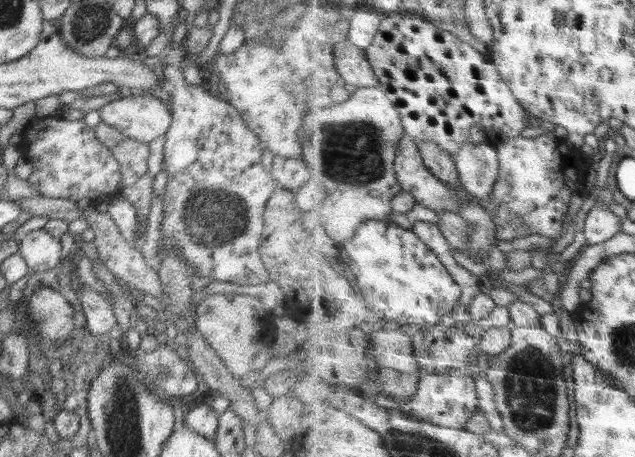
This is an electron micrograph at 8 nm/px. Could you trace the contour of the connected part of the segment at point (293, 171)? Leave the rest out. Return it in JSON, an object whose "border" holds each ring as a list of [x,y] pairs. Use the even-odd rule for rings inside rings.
{"border":[[[274,155],[269,166],[271,176],[279,183],[279,187],[296,192],[307,180],[312,179],[311,171],[300,158]]]}

